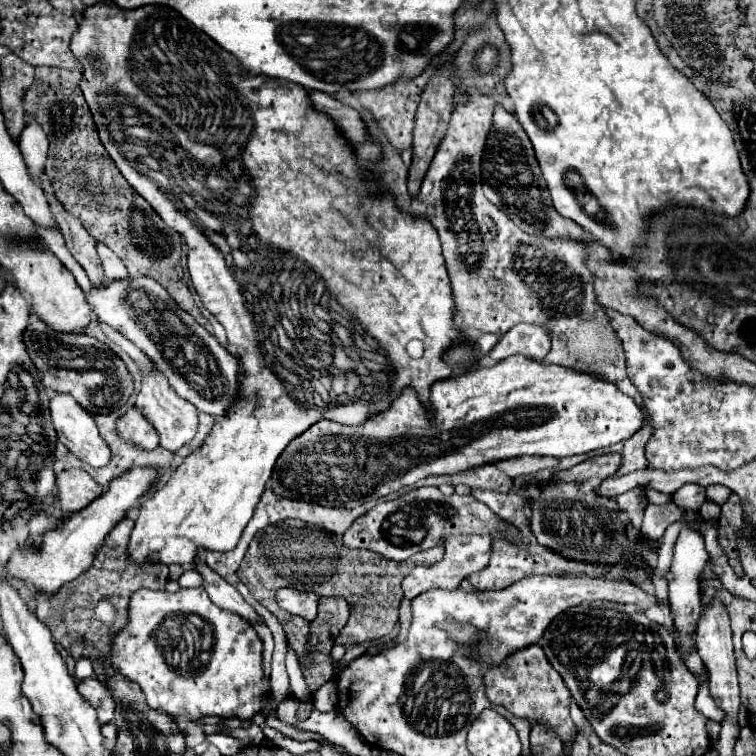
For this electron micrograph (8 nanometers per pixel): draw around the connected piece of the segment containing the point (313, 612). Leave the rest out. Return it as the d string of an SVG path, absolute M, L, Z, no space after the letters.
M281 588L277 592L277 604L297 616L313 620L317 616L317 596L313 592L299 592L293 588Z

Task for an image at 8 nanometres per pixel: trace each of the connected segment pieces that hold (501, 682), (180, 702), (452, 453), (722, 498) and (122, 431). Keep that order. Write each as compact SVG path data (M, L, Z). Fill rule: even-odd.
M533 644L525 650L511 654L503 664L489 670L485 674L485 688L487 688L487 698L493 704L505 706L511 714L523 716L531 724L545 724L549 732L553 732L557 738L561 738L565 750L569 750L573 746L575 736L577 736L577 726L573 724L573 720L569 716L571 694L569 694L569 688L565 686L563 678L557 674L557 670L553 670L553 666L549 666L539 644Z
M181 588L179 592L137 590L129 602L129 624L113 638L111 660L115 670L141 686L151 708L189 720L203 716L237 716L249 720L259 712L263 694L271 690L263 678L261 652L263 642L255 628L237 614L217 608L203 588Z
M509 356L491 368L477 366L447 380L437 380L431 386L429 402L431 406L425 406L413 388L403 388L387 410L369 416L359 426L343 426L331 420L315 422L293 438L277 458L277 468L271 476L273 494L321 506L357 508L369 500L399 492L403 486L411 486L421 478L457 474L493 460L523 454L563 458L599 450L627 440L645 420L645 412L613 384L569 368L545 366L525 356ZM427 410L435 410L435 424L429 420Z
M709 486L707 488L707 500L715 502L717 506L723 506L727 502L729 494L731 494L731 490L727 486Z
M129 408L121 418L117 418L117 432L127 444L139 450L155 450L159 446L155 428L143 418L137 408Z

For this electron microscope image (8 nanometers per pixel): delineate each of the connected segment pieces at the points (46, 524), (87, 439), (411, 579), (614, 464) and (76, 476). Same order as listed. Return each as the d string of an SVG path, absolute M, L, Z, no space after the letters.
M39 514L39 516L31 518L31 522L29 522L29 536L37 544L37 542L41 542L41 534L47 532L47 530L51 530L51 528L55 528L55 526L57 526L55 520L47 518L45 514Z
M53 394L49 410L57 436L71 454L93 468L101 468L109 462L111 450L99 436L93 416L85 412L71 394Z
M451 536L443 542L443 546L445 546L445 556L441 562L431 564L431 566L417 566L403 580L403 592L407 598L415 598L421 592L427 592L433 588L455 590L455 588L459 588L459 584L469 574L485 568L489 562L489 550L491 550L491 538L489 536Z
M605 454L605 456L595 456L595 458L589 458L569 470L561 470L561 472L555 472L555 478L559 480L565 480L565 482L583 482L587 478L611 478L615 476L617 468L621 466L621 456L619 454Z
M73 468L57 474L57 500L63 512L75 512L85 508L93 498L101 496L103 486L99 486L85 470Z

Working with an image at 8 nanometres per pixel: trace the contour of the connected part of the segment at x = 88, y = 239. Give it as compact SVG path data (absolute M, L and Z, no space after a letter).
M43 176L43 180L41 180L41 188L47 194L53 218L65 238L67 248L71 250L75 260L85 268L93 286L101 286L101 282L107 282L107 278L103 274L103 266L101 266L99 254L97 254L95 238L83 228L83 224L77 218L73 218L69 212L63 210L63 206L59 204L59 200L53 194L53 188L51 188L51 182L47 180L47 176Z

